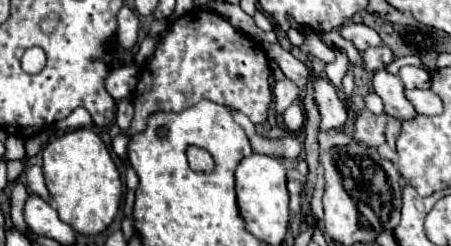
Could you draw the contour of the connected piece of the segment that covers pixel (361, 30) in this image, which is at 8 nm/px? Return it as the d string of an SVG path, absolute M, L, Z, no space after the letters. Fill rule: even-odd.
M349 22L349 24L345 24L345 26L339 28L339 34L345 40L353 42L353 46L357 50L365 50L369 46L381 46L379 34L373 28L365 26L365 24L353 24L353 22Z

